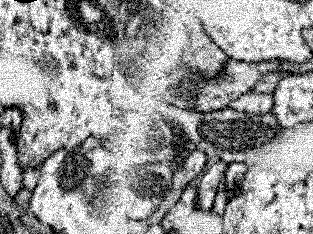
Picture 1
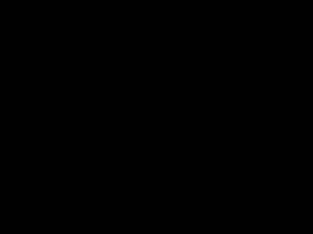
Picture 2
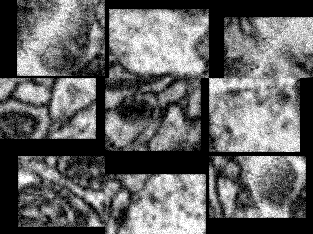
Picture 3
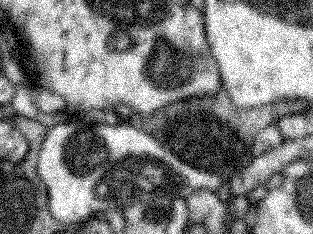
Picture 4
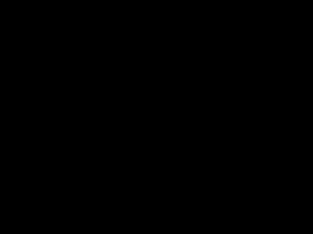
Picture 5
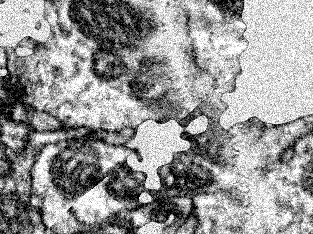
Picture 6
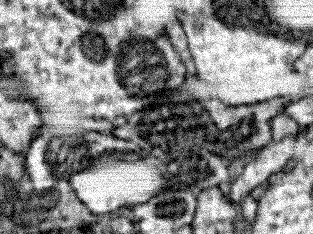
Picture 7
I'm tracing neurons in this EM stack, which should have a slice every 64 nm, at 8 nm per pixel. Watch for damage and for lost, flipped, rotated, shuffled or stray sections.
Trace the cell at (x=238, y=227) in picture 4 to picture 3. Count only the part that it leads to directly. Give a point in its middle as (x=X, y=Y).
(x=121, y=204)

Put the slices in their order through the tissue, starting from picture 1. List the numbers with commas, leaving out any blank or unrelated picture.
1, 3, 7, 6, 4

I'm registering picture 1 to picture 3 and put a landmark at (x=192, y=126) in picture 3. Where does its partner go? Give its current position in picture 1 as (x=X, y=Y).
(x=210, y=200)

